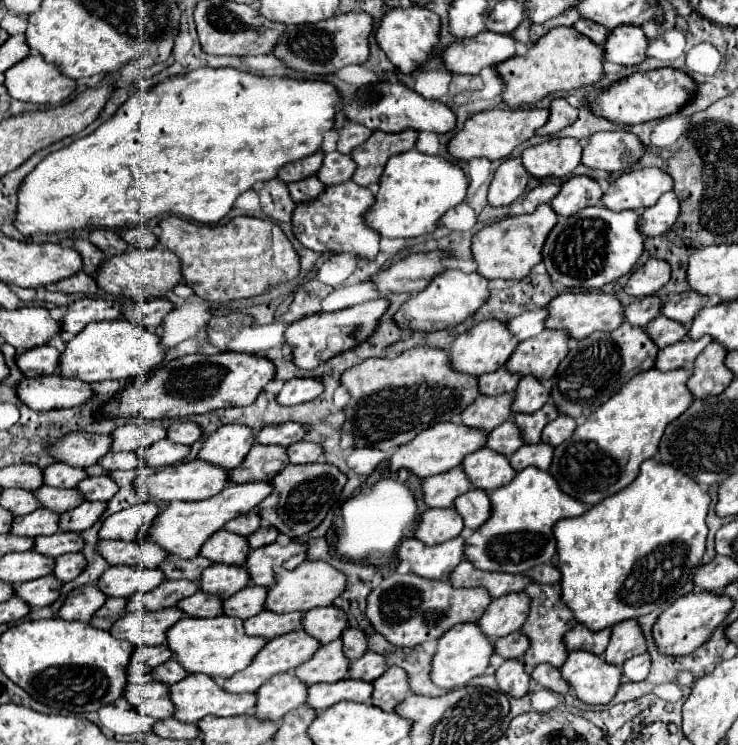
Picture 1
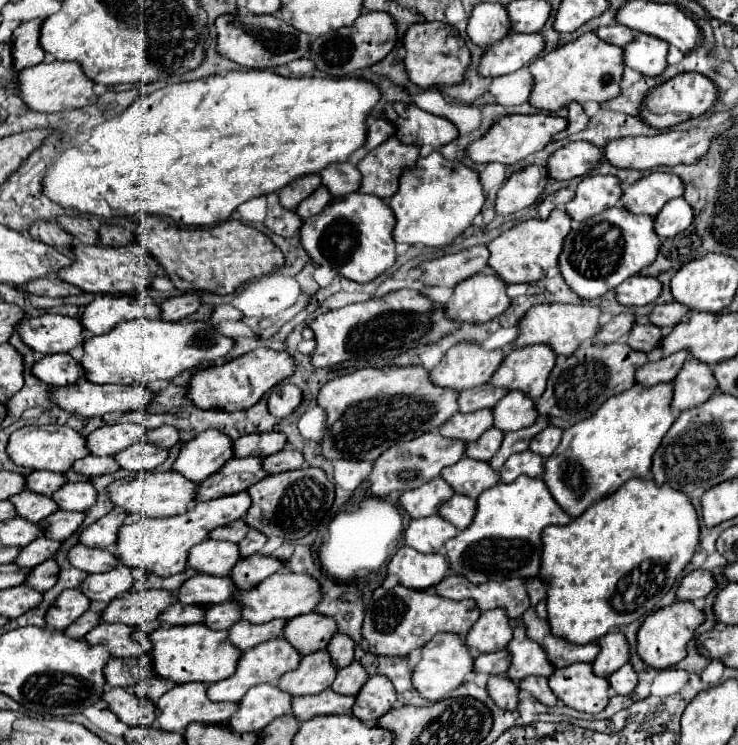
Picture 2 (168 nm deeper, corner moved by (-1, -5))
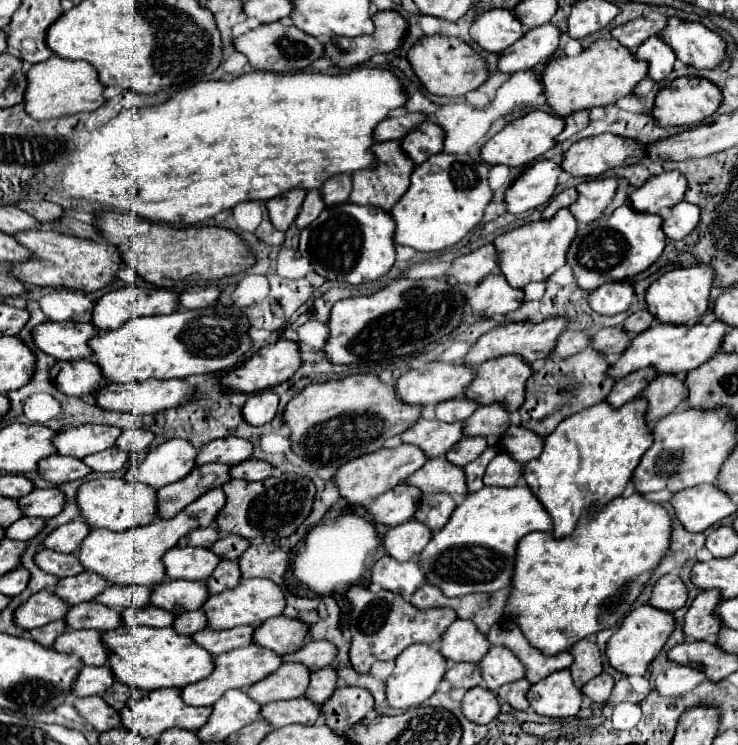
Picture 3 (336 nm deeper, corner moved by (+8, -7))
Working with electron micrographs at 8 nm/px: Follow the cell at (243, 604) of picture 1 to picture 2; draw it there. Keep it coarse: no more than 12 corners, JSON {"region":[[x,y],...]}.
{"region":[[237,603],[209,605],[203,625],[229,629],[241,621]]}

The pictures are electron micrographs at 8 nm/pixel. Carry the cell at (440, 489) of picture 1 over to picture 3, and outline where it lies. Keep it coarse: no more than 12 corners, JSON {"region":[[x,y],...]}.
{"region":[[396,485],[368,505],[376,523],[402,525],[414,517],[422,491]]}

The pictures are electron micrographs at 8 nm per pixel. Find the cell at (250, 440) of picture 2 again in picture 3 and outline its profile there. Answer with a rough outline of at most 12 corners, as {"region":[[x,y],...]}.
{"region":[[244,437],[216,439],[198,453],[198,465],[238,465],[254,447]]}

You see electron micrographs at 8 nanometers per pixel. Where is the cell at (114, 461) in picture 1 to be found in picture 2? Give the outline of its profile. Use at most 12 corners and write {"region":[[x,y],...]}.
{"region":[[87,455],[71,469],[97,477],[117,471],[113,457]]}

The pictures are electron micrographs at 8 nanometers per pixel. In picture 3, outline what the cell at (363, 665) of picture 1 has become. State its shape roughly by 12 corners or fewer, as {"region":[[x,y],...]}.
{"region":[[334,667],[312,673],[306,695],[320,705],[338,687]]}

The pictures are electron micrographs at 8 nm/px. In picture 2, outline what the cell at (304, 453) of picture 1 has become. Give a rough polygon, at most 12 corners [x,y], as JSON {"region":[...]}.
{"region":[[281,449],[263,457],[267,473],[301,469],[303,455],[295,449]]}

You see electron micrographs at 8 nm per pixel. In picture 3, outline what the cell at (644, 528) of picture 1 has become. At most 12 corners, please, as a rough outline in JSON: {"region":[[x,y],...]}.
{"region":[[640,493],[528,533],[508,615],[544,655],[614,627],[666,557]]}

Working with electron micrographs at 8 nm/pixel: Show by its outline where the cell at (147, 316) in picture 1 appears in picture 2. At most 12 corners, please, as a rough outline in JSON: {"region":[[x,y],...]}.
{"region":[[197,293],[169,297],[161,319],[183,321],[201,307]]}

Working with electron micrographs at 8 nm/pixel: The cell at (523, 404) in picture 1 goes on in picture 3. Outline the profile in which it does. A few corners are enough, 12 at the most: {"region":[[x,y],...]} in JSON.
{"region":[[480,405],[464,421],[464,435],[500,439],[510,413]]}

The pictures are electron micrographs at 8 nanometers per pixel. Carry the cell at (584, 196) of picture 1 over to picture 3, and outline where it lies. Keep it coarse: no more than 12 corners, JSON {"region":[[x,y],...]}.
{"region":[[622,177],[582,181],[568,207],[578,223],[596,221],[628,199]]}

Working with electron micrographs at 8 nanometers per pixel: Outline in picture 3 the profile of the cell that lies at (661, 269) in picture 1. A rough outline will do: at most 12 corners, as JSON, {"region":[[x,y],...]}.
{"region":[[628,281],[604,283],[590,293],[600,315],[628,311],[634,287]]}

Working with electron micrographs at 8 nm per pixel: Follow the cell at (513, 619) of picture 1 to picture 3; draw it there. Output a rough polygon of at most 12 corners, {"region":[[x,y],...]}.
{"region":[[454,621],[440,641],[446,659],[478,663],[490,641],[472,621]]}

